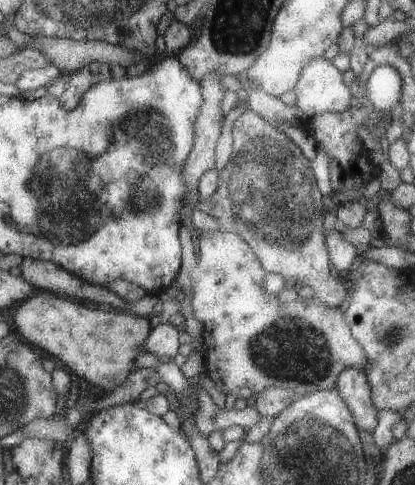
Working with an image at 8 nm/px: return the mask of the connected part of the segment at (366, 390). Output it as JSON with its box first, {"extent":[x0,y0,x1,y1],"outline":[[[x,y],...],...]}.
{"extent":[335,367,378,433],"outline":[[[348,367],[338,375],[335,389],[346,403],[356,426],[372,433],[377,425],[378,411],[374,408],[371,388],[365,368]]]}

